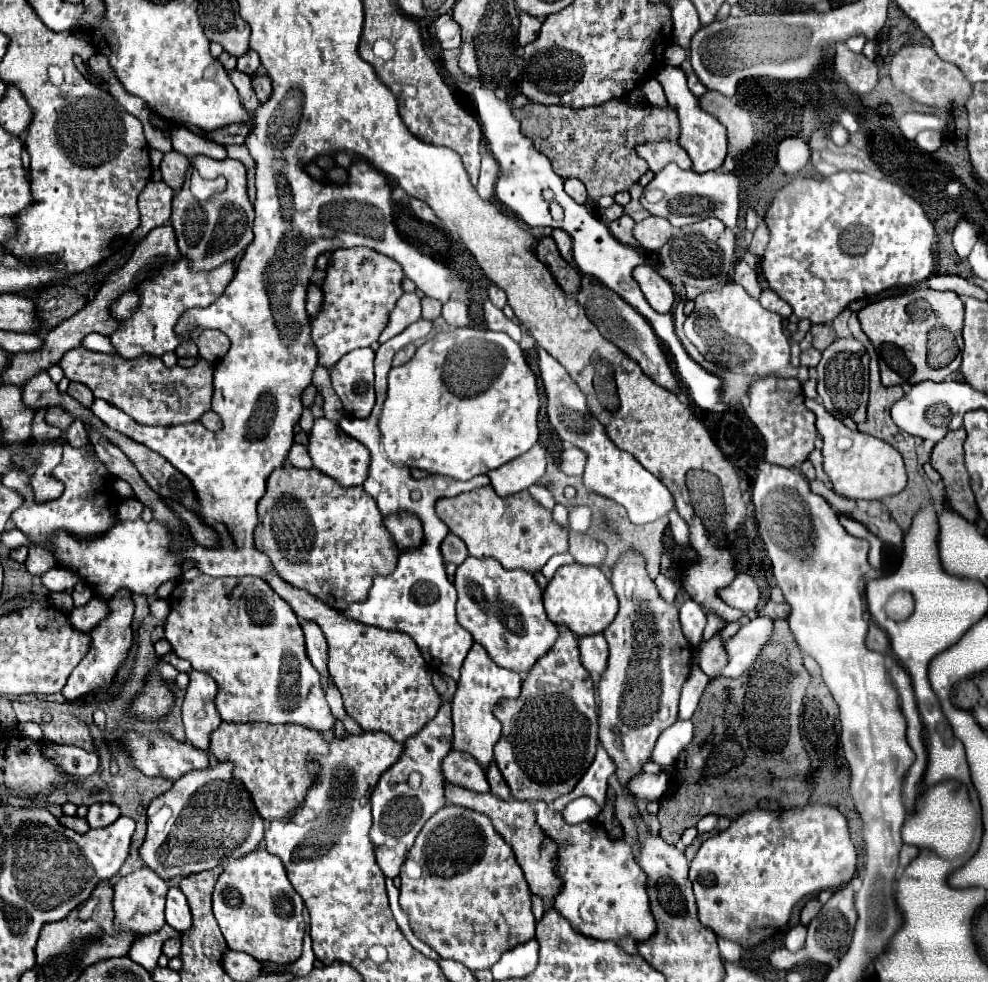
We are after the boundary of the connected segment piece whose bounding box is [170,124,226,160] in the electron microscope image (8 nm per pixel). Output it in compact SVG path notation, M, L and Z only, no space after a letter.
M178 124L172 126L170 128L170 138L172 138L174 150L184 154L184 156L188 156L188 158L194 158L194 156L200 156L200 154L202 156L210 156L214 160L226 158L224 146L200 138L198 134L190 132L186 126L178 126Z

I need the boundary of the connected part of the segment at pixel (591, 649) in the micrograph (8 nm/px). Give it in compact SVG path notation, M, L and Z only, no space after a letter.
M594 634L590 638L578 638L578 648L580 648L580 660L584 668L592 676L602 676L606 670L606 660L608 660L608 644L602 634Z

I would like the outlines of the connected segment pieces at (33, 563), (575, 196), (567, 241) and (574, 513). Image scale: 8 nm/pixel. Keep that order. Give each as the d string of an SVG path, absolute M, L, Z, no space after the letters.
M30 546L28 548L28 558L24 562L26 570L34 576L44 576L48 570L52 570L56 566L56 558L46 550L46 548L40 548L40 546Z
M570 178L570 180L566 180L564 188L566 188L566 194L568 194L572 200L576 200L578 204L584 204L584 202L588 200L586 188L584 188L584 184L582 184L580 180L576 180L576 178Z
M552 230L552 238L554 238L554 242L556 242L556 246L558 246L560 254L562 254L562 258L570 266L574 266L574 260L572 260L572 238L564 230Z
M572 506L570 514L568 514L570 530L578 532L578 534L586 534L586 530L590 526L590 518L592 518L590 508L586 508L586 506Z

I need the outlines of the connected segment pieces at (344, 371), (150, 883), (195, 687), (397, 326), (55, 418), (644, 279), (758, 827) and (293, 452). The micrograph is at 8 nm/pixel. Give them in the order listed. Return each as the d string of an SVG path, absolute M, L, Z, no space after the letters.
M358 348L338 360L332 370L332 388L348 416L366 418L374 406L374 350Z
M140 868L128 876L122 876L114 884L114 900L112 900L114 930L132 932L138 938L144 938L144 936L150 936L150 934L156 934L158 930L162 930L162 926L166 924L164 902L166 902L168 888L170 888L168 882L164 882L156 872L152 872L148 868Z
M192 670L189 673L188 694L182 704L182 720L186 728L186 742L198 750L208 750L210 732L222 722L216 710L218 686L206 673Z
M394 306L394 310L390 310L388 314L388 324L382 330L378 342L382 344L394 338L396 334L400 334L404 328L408 328L416 320L420 320L420 306Z
M60 406L46 408L46 422L52 426L58 426L62 432L66 432L66 428L72 424L72 420L74 418L66 410L62 410Z
M642 264L638 268L634 268L632 272L634 280L640 284L648 304L656 310L656 312L670 312L674 306L674 288L668 280L664 280L652 266Z
M806 804L804 808L780 814L762 809L750 811L733 820L726 830L708 838L690 864L700 922L722 938L740 942L744 948L756 946L766 936L784 928L798 900L826 888L840 888L852 880L854 872L856 848L850 840L848 822L836 808L820 804Z
M294 444L294 446L290 448L290 452L288 452L288 462L290 462L292 466L304 468L304 470L308 470L308 468L314 466L314 464L310 462L310 456L308 456L306 446L302 446L302 444Z

